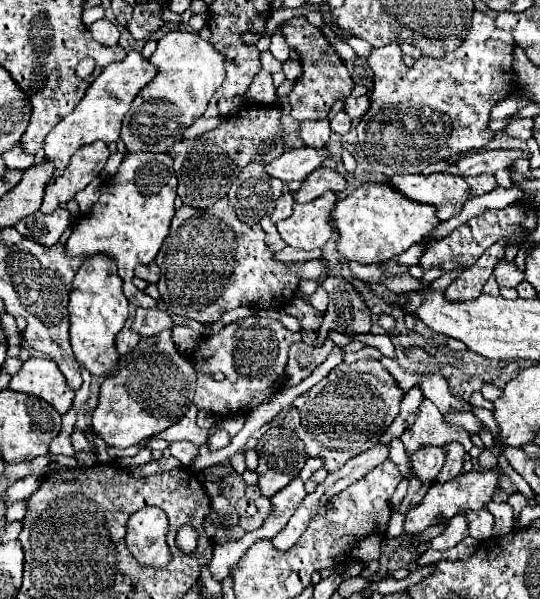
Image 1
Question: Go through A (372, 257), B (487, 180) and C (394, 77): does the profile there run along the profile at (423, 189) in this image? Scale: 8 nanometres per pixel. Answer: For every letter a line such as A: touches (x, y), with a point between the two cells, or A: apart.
A: touches (412, 200)
B: touches (467, 186)
C: touches (405, 174)

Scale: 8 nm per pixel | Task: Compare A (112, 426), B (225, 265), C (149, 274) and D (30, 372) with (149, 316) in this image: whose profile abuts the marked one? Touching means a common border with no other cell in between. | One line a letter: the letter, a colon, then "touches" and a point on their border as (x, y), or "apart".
A: touches (156, 334)
B: touches (165, 309)
C: apart
D: apart

